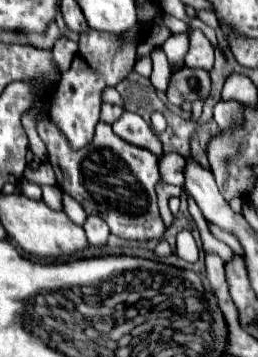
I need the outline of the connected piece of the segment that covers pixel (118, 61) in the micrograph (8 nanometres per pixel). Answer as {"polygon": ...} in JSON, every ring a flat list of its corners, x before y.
{"polygon":[[91,29,87,35,79,37,79,55,73,59,71,69,61,75,49,109,53,125,63,133,71,149,81,149,93,141,101,111,101,91,105,87,115,87,131,71,135,61,135,47,129,45,129,39,135,33,137,29,129,31,129,35,121,35,121,39,113,39,113,35,101,35,99,31]]}

